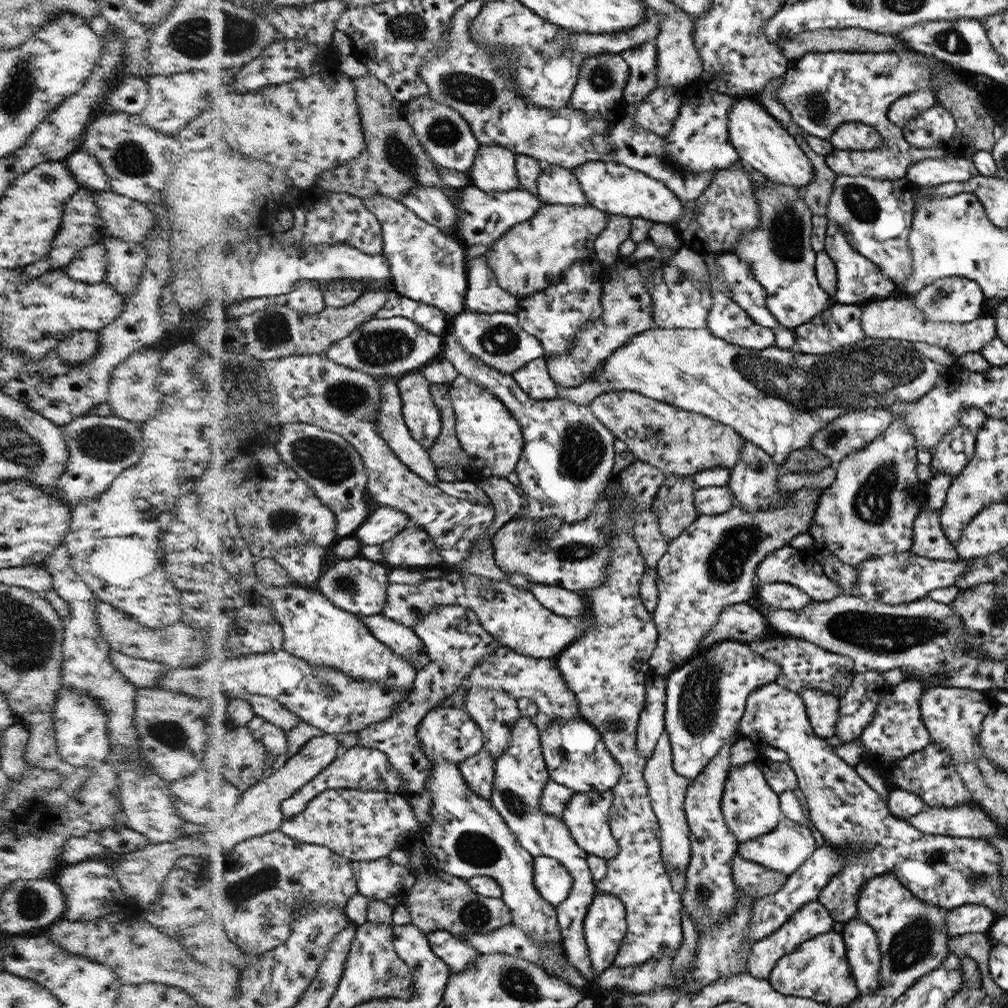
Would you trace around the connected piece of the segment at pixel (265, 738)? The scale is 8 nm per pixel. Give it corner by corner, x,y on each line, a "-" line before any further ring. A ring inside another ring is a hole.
256,715
256,718
249,724
252,732
258,736
258,740
262,740
268,746
268,752
272,756
279,758
279,763
276,766
284,768
291,760
290,756
290,737
288,732
280,726
272,724
263,716

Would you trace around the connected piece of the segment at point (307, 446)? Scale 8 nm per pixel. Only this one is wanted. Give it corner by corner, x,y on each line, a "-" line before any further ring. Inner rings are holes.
308,423
283,424
275,443
282,460
288,461
301,477
312,484
324,504
336,511
340,537
355,536
370,518
370,504
366,500
370,469
359,449
344,436

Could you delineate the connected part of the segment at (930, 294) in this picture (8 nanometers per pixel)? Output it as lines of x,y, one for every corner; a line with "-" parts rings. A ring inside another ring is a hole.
944,277
934,280
934,283
924,286
918,294
910,296
915,306
925,314
931,322
950,322
959,324
971,323
987,314
986,301
983,289
975,280
968,280
962,277

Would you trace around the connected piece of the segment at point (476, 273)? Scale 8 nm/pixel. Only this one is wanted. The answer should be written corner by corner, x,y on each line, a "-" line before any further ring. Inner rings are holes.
482,244
466,248
465,266
468,267
468,277
464,310
482,314
502,312
516,315
520,298
500,288
495,273
484,256
488,249
490,246

